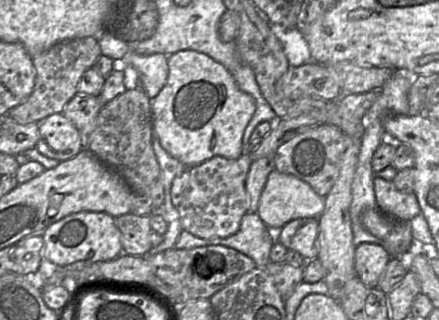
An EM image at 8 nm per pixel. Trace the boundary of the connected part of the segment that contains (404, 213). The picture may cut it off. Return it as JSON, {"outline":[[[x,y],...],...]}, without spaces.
{"outline":[[[375,175],[374,191],[379,210],[394,219],[410,221],[421,213],[421,207],[414,192],[401,192],[392,181]]]}

